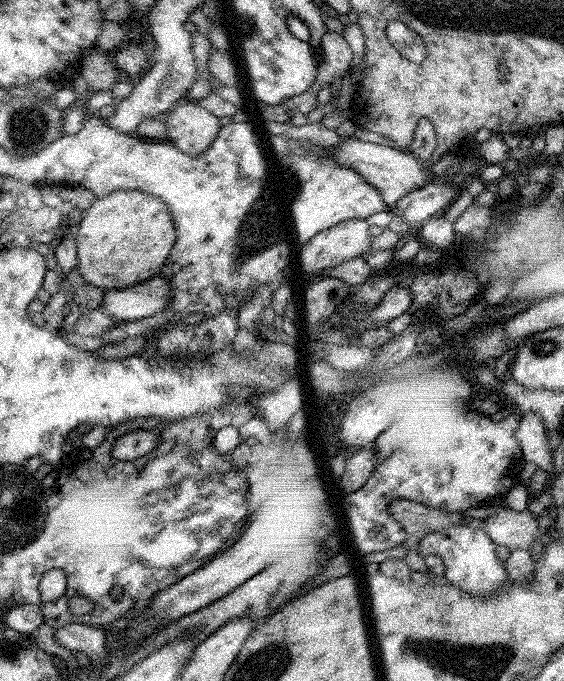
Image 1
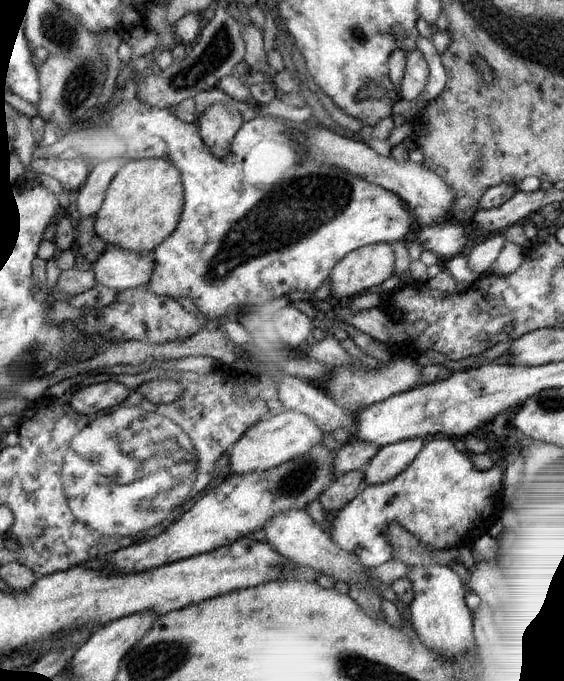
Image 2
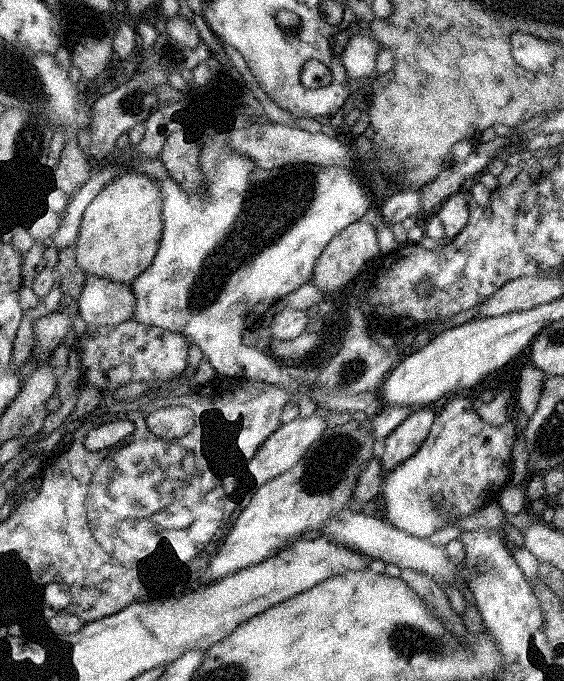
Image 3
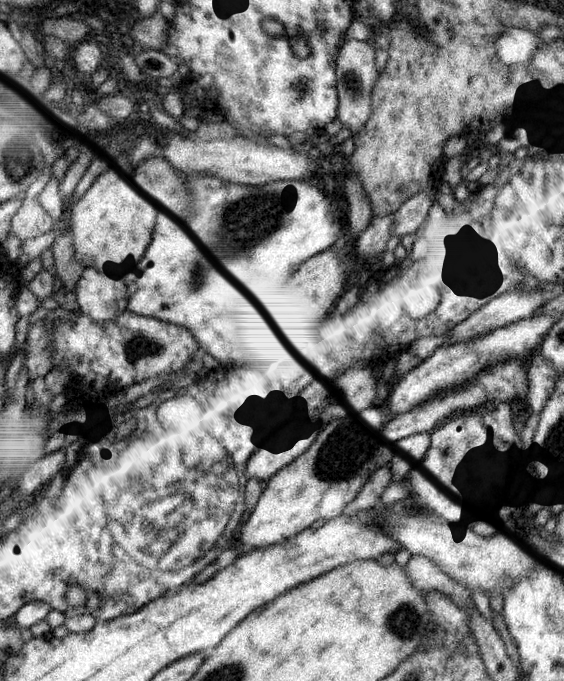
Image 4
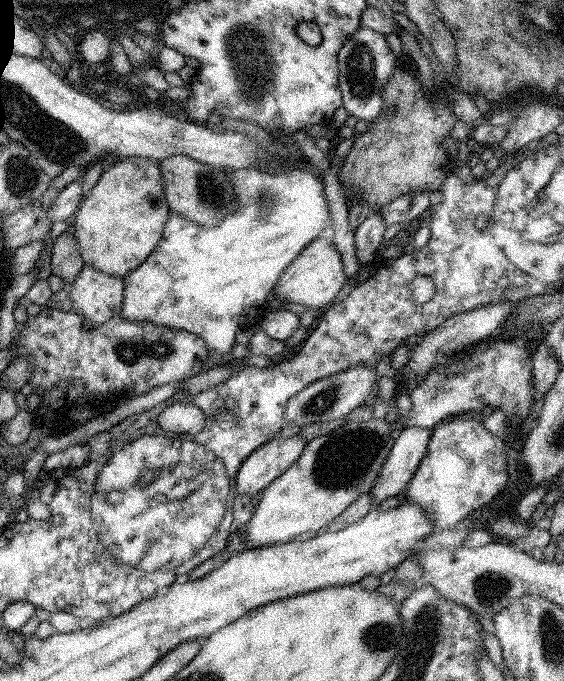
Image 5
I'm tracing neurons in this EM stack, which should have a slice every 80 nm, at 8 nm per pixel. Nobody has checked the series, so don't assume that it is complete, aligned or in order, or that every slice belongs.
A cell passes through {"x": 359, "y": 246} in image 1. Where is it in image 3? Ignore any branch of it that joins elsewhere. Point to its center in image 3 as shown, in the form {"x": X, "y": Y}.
{"x": 346, "y": 255}

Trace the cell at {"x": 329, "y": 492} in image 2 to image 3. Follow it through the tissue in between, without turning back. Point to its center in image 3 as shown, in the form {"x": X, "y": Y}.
{"x": 370, "y": 486}

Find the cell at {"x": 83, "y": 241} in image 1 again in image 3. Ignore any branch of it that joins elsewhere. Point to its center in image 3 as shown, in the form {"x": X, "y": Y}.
{"x": 120, "y": 232}

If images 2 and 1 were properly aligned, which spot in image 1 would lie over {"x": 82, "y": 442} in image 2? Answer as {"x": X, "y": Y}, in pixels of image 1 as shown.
{"x": 127, "y": 488}

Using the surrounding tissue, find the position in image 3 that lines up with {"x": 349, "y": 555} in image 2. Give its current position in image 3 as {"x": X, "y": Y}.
{"x": 394, "y": 532}

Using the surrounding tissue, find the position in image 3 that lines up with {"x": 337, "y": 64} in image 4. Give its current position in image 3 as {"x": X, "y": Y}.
{"x": 347, "y": 54}

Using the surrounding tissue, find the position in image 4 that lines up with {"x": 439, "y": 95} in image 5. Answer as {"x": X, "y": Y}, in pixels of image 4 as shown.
{"x": 430, "y": 100}

